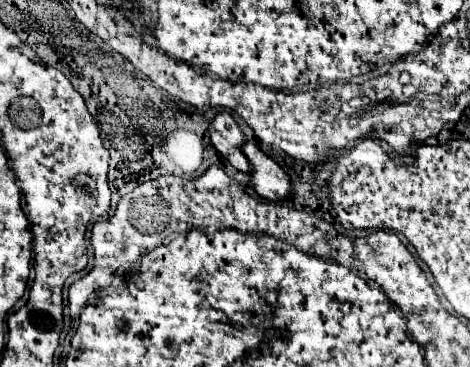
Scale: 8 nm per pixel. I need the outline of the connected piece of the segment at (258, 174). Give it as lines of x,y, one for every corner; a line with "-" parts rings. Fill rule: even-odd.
246,141
240,145
240,151
244,151
246,159
252,161
252,187
254,191
270,201
286,199
292,191
288,175
280,169
278,163
274,163
268,155
264,155
254,141

